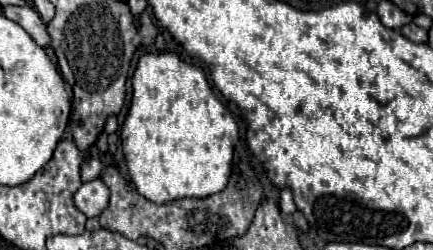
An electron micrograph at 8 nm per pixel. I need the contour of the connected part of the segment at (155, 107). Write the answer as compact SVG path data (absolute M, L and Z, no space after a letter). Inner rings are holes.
M149 53L139 59L133 73L133 97L127 119L121 129L121 145L127 161L131 183L137 193L153 203L171 203L177 199L193 197L203 199L225 189L231 177L233 147L237 141L237 123L223 103L211 91L205 73L191 67L175 53Z

